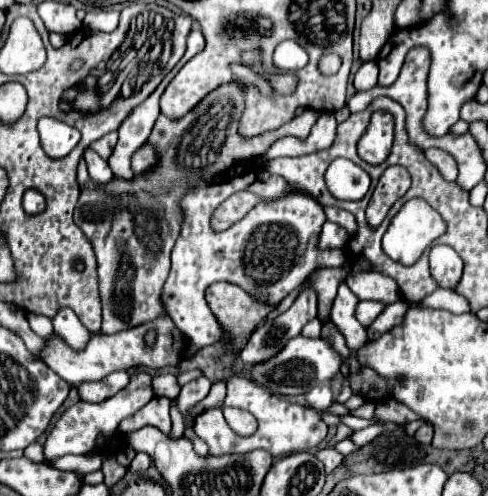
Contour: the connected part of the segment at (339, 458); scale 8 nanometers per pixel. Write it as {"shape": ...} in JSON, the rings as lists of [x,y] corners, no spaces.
{"shape":[[[323,448],[323,450],[319,450],[317,452],[317,458],[325,464],[325,472],[327,474],[331,474],[337,466],[341,466],[343,464],[343,454],[339,454],[337,450],[333,450],[333,448]]]}

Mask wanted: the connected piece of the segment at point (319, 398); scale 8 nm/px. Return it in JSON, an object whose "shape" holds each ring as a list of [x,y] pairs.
{"shape":[[[323,384],[323,386],[317,386],[313,390],[309,390],[305,394],[305,400],[309,400],[309,406],[317,408],[317,410],[323,410],[330,406],[333,401],[333,393],[329,384]]]}

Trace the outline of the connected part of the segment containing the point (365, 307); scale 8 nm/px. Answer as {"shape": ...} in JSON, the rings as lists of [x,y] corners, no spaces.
{"shape":[[[359,302],[359,306],[357,306],[357,320],[361,322],[361,326],[367,328],[381,314],[381,310],[385,310],[385,304],[381,308],[379,302]]]}

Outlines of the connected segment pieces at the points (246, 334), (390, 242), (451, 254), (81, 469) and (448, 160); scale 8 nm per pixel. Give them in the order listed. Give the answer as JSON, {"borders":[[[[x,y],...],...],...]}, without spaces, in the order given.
{"borders":[[[[215,282],[207,288],[207,304],[215,318],[219,318],[219,324],[223,324],[227,336],[225,348],[233,354],[241,352],[255,328],[277,308],[259,306],[251,294],[245,294],[243,288],[227,282]]],[[[413,198],[409,200],[399,214],[393,218],[393,222],[389,224],[389,230],[383,236],[383,250],[387,254],[391,254],[393,260],[409,266],[415,262],[415,258],[419,258],[423,254],[423,250],[427,246],[431,246],[441,234],[445,232],[445,224],[443,218],[421,198]]],[[[435,244],[429,252],[429,268],[431,276],[435,276],[435,282],[439,288],[455,290],[461,278],[463,260],[457,256],[457,252],[451,246],[439,246]]],[[[95,454],[93,456],[65,456],[65,458],[57,458],[51,462],[51,466],[59,468],[59,470],[71,470],[71,472],[79,472],[79,474],[89,474],[95,470],[101,470],[101,456]]],[[[431,148],[431,150],[425,150],[425,156],[427,156],[427,160],[433,166],[437,166],[437,170],[441,172],[441,176],[447,182],[455,182],[455,178],[457,178],[457,164],[447,152],[443,152],[439,148]]]]}

